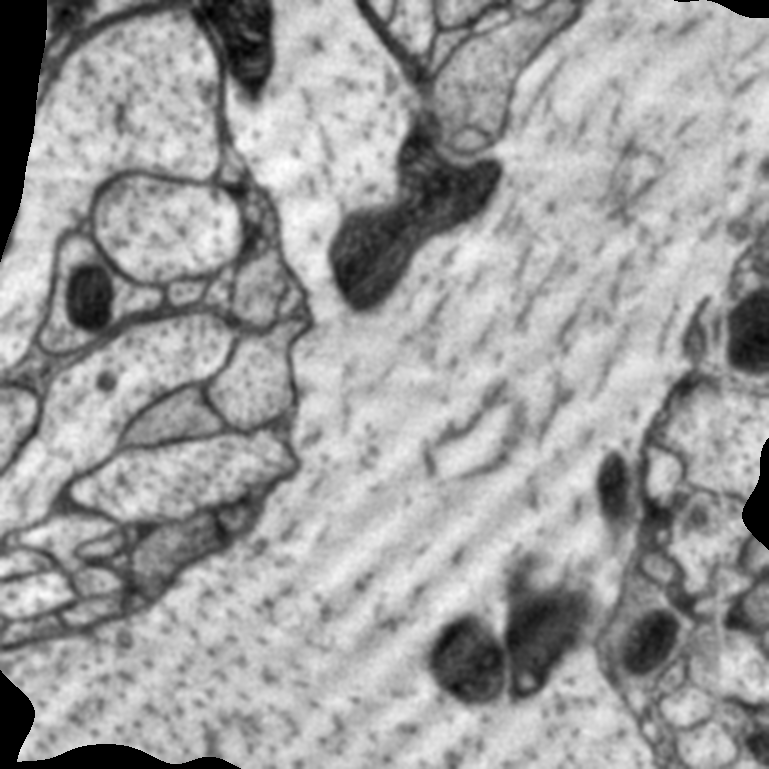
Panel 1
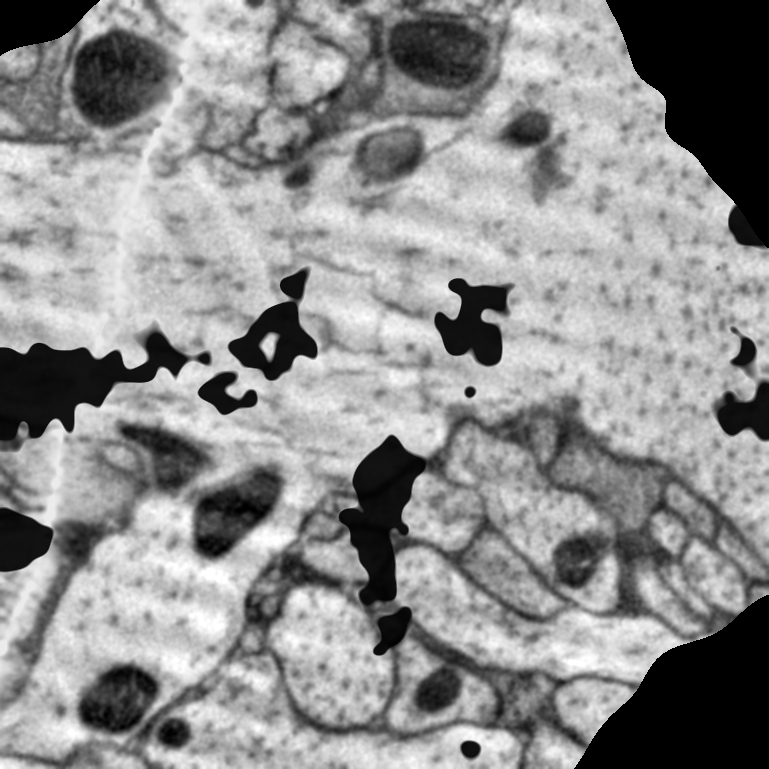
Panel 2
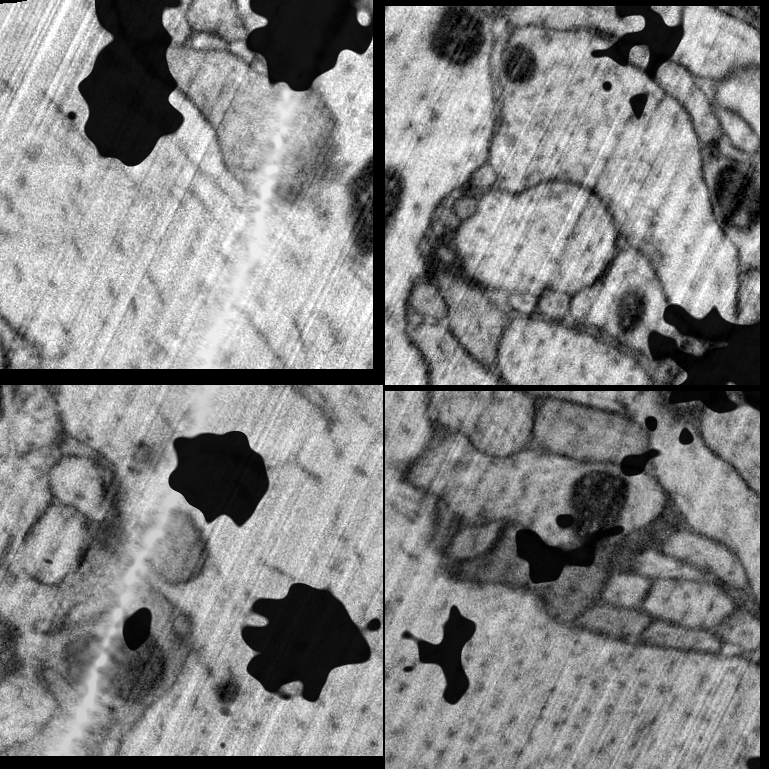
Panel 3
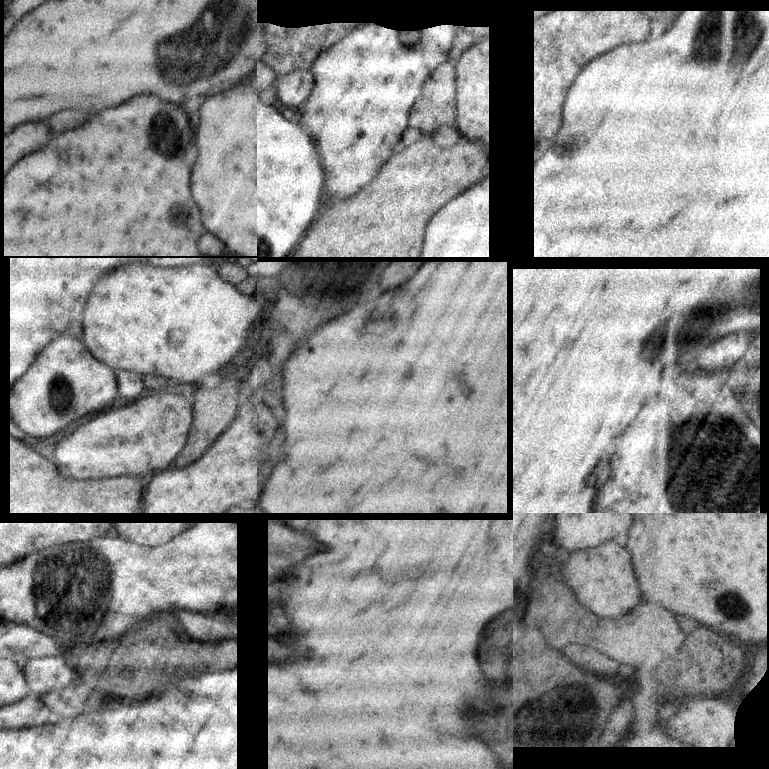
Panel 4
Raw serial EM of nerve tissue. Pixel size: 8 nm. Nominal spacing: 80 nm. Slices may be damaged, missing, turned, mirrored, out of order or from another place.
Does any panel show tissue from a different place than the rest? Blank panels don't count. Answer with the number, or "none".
none

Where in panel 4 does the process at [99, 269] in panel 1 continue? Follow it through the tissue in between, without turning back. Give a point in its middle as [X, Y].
[63, 383]

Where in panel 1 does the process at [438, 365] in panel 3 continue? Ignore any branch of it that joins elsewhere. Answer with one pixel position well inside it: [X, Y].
[252, 389]

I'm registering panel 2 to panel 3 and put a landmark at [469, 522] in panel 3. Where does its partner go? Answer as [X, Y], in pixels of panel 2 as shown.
[525, 431]

